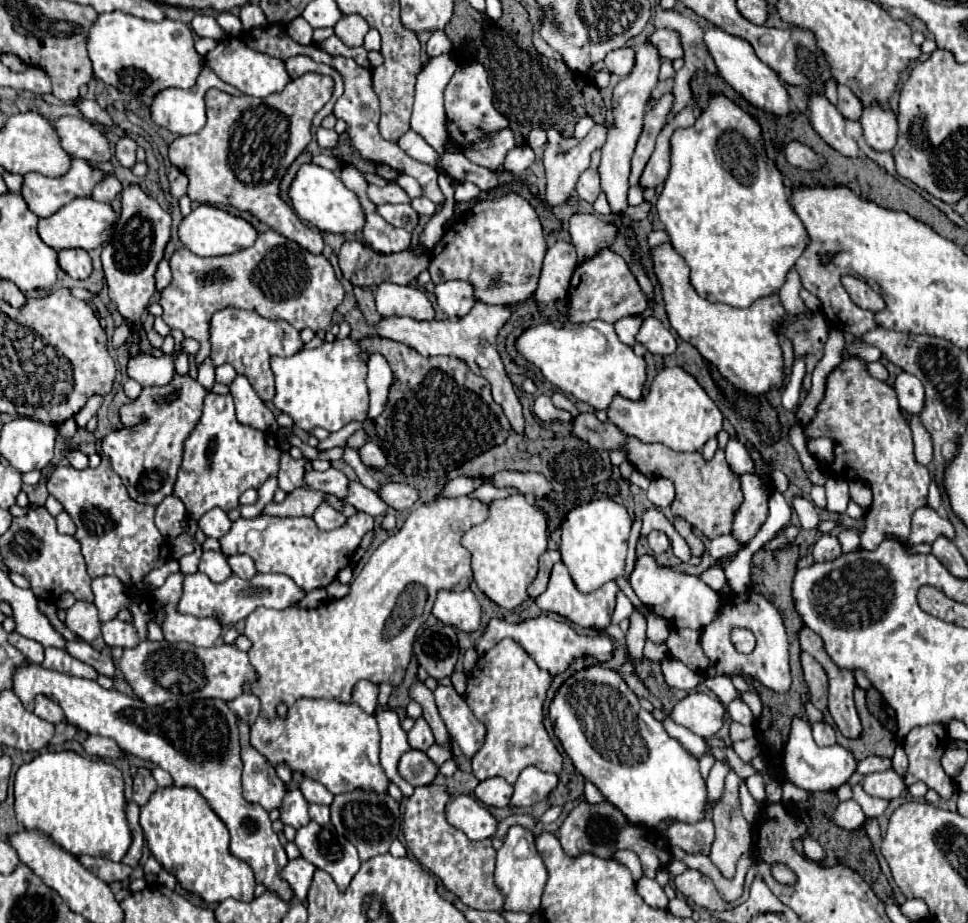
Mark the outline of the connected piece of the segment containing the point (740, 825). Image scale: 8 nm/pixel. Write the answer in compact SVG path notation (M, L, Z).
M727 774L725 792L715 802L713 812L711 812L711 820L715 824L715 840L713 840L709 858L725 878L733 878L737 860L741 858L743 852L747 852L751 848L751 824L743 818L741 808L739 808L739 776L737 774Z

